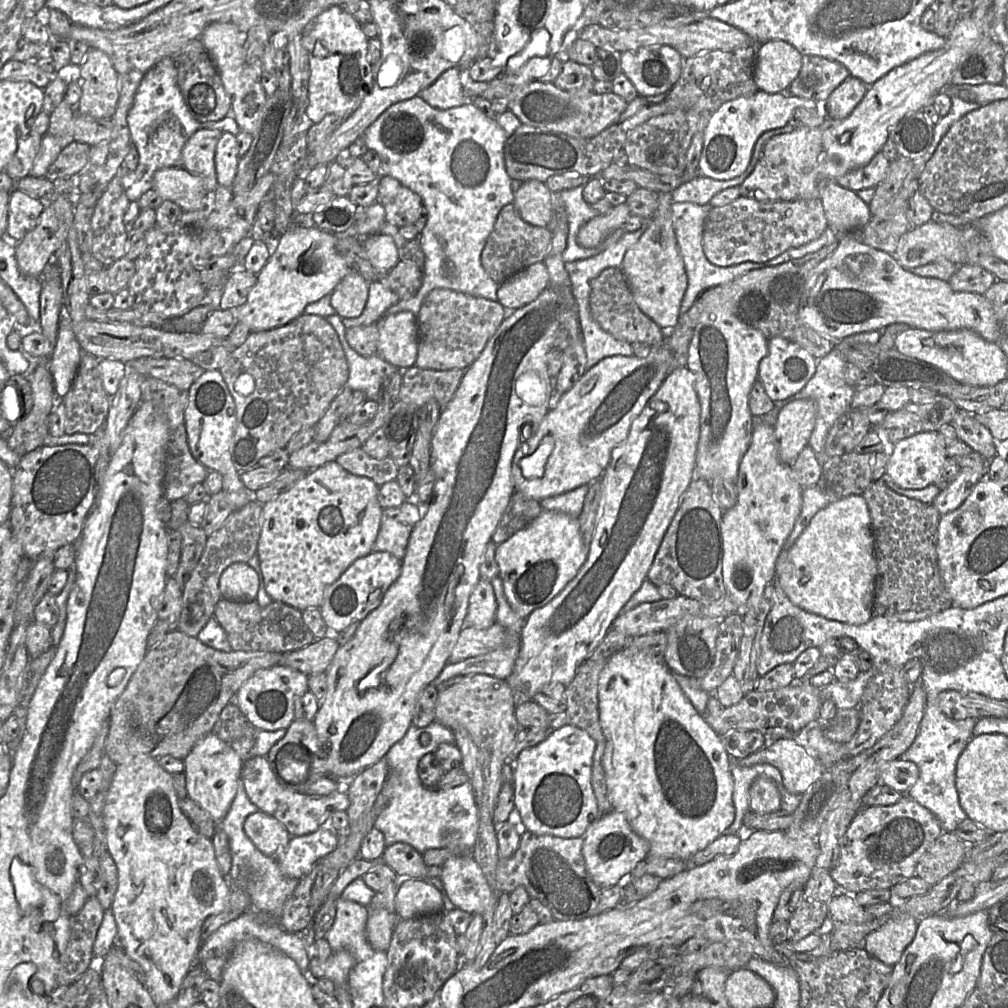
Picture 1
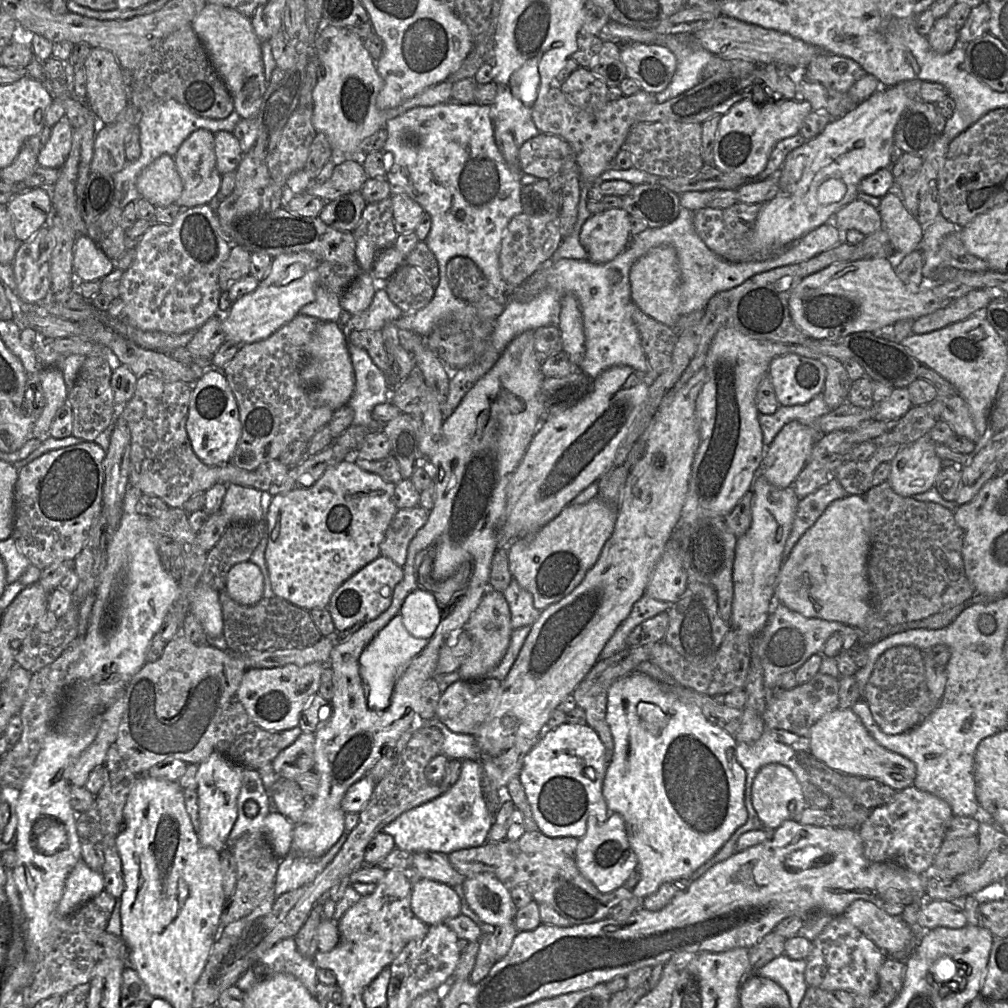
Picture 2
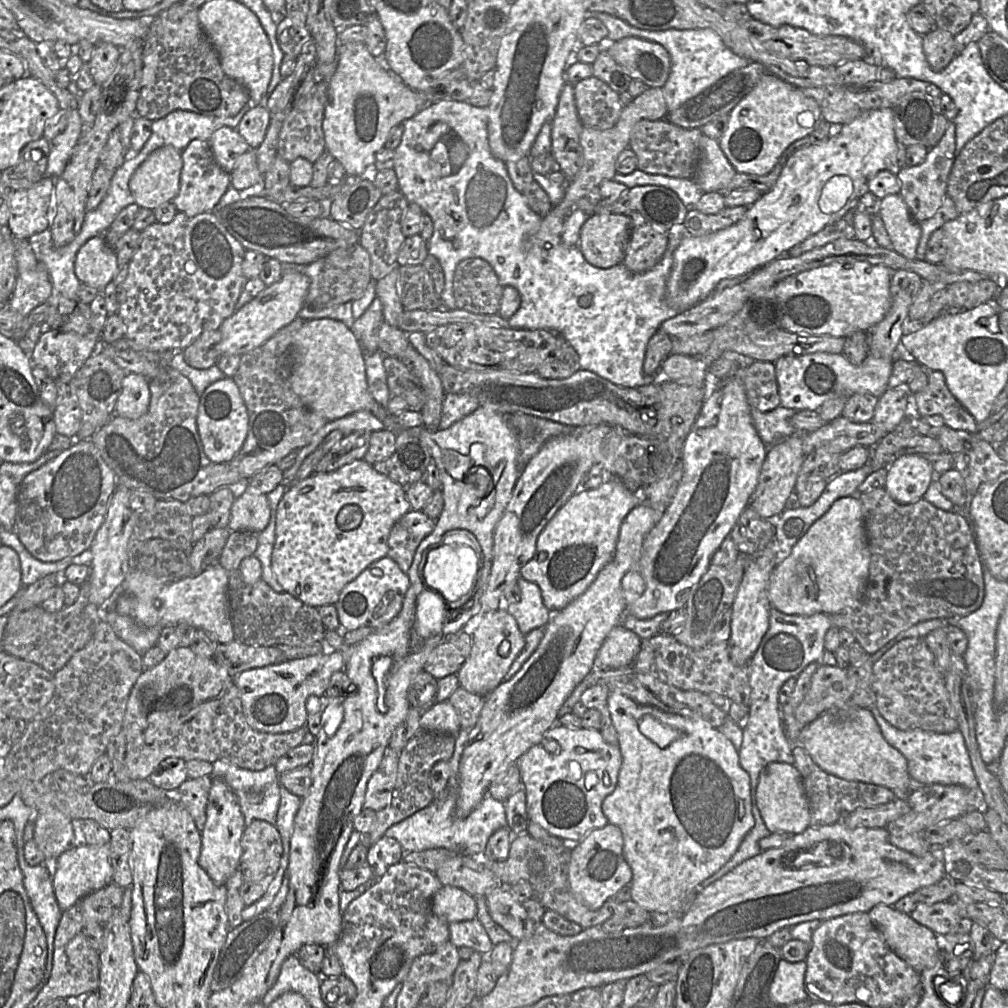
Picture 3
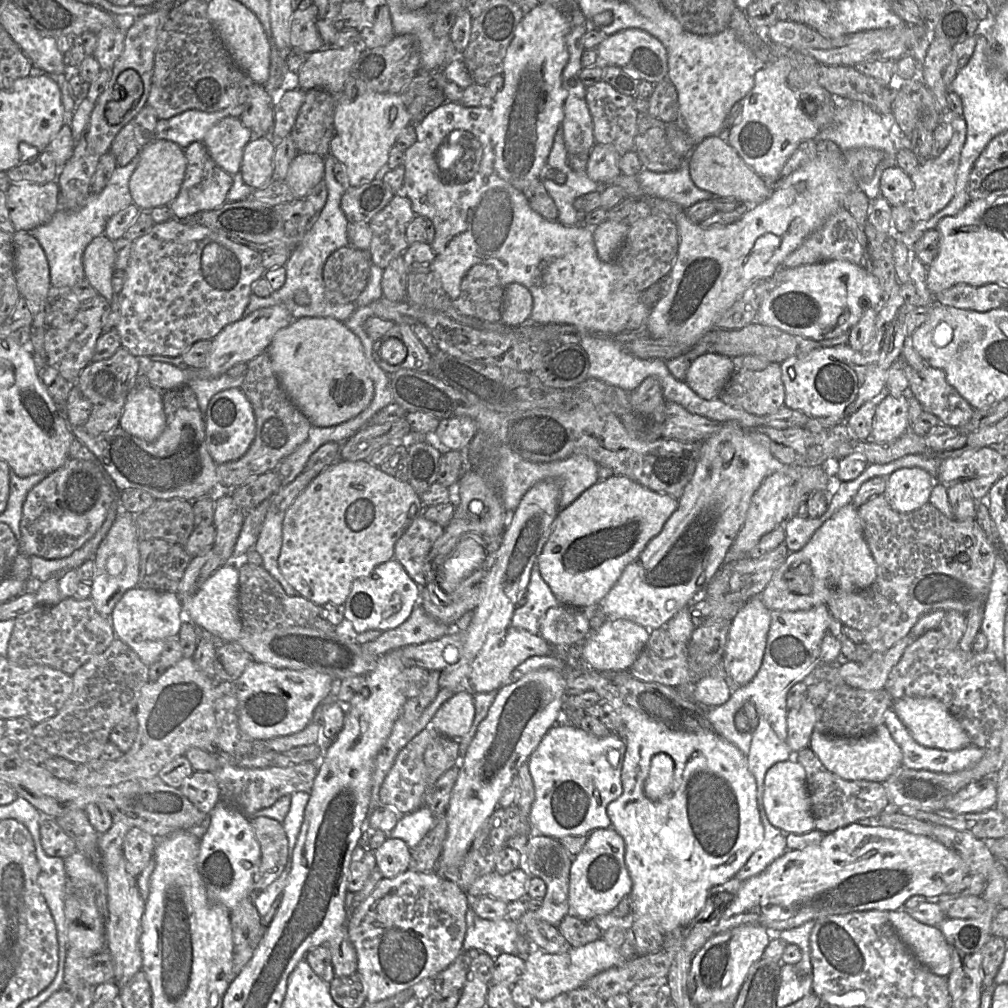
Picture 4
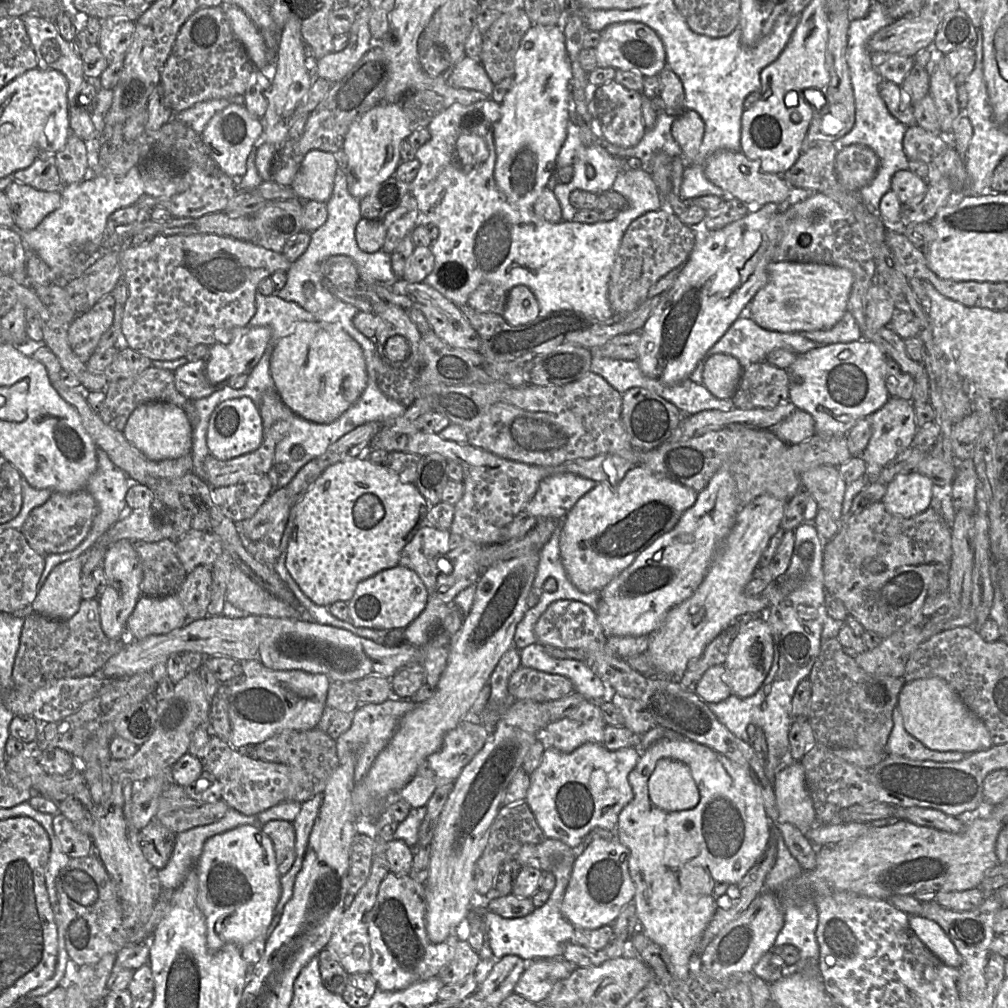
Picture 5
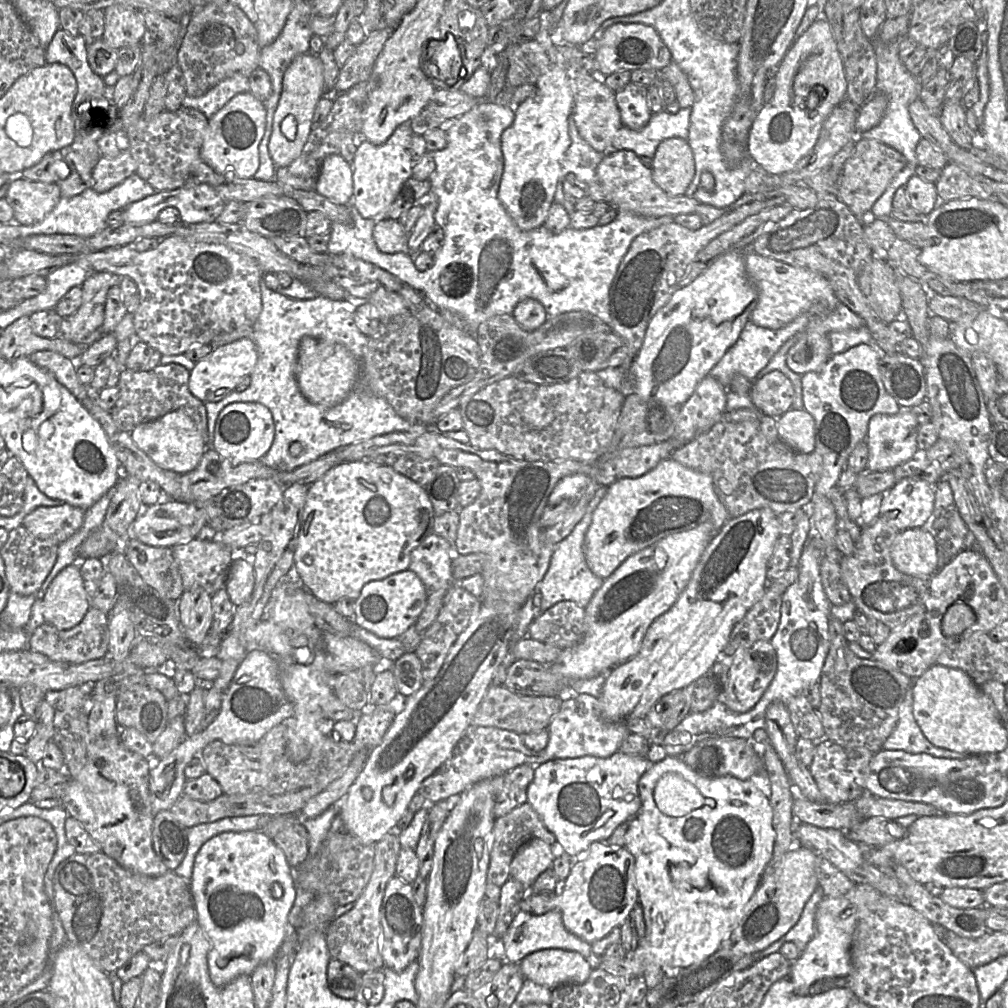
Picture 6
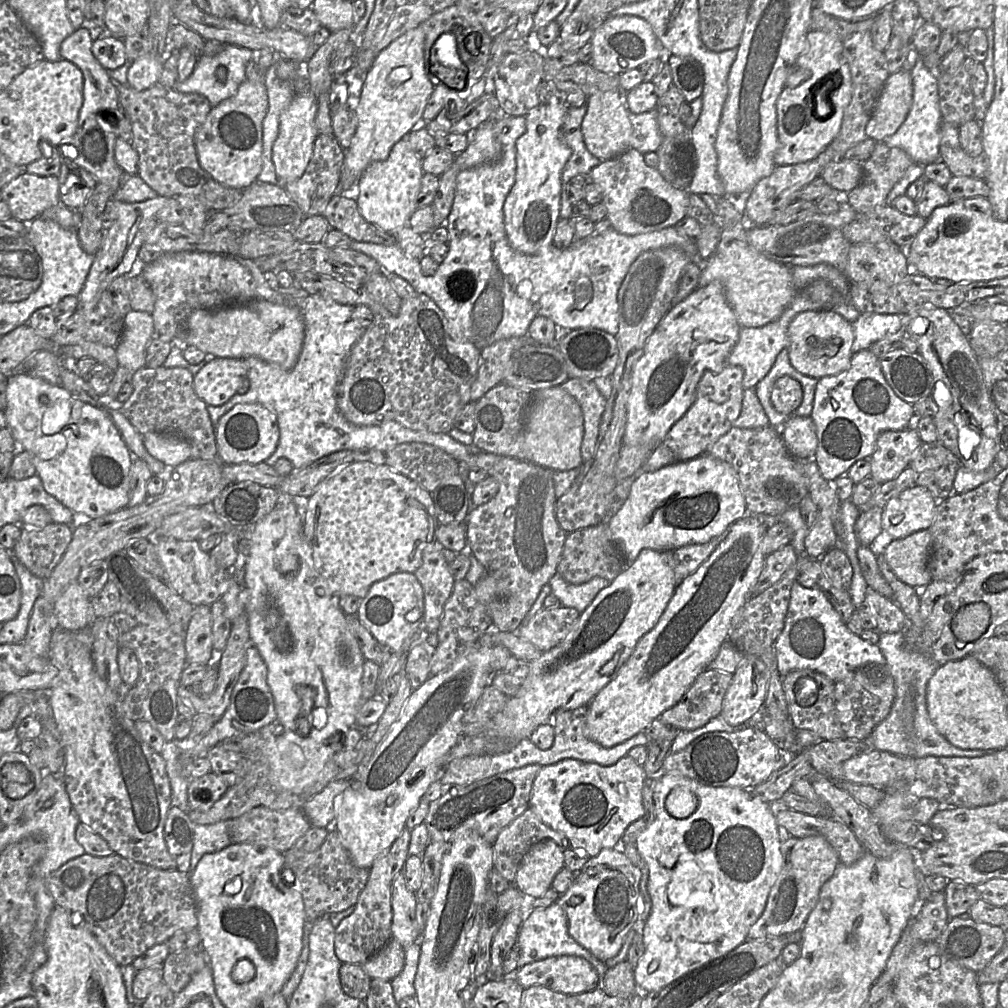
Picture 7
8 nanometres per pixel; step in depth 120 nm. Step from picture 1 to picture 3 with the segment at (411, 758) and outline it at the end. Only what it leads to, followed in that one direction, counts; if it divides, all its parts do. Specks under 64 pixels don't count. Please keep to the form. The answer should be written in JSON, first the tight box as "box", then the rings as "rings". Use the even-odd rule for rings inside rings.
{"box":[385,729,508,856],"rings":[[[471,729],[460,730],[456,735],[454,753],[449,760],[451,777],[449,786],[454,789],[442,806],[431,803],[406,819],[392,825],[385,831],[387,837],[395,838],[405,852],[420,851],[431,848],[447,848],[464,855],[481,856],[486,849],[491,835],[500,828],[508,827],[505,801],[499,801],[487,791],[480,804],[466,817],[456,814],[455,806],[458,791],[459,769],[462,754]]]}

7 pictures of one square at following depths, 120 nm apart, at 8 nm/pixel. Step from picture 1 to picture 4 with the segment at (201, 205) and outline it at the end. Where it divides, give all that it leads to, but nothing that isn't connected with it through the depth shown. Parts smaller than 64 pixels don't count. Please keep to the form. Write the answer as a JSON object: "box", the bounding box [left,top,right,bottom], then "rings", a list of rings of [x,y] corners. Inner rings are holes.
{"box":[129,140,186,212],"rings":[[[153,140],[141,148],[139,156],[139,164],[129,181],[133,204],[141,211],[147,212],[153,208],[168,206],[177,197],[184,179],[186,171],[184,150],[171,141]]]}

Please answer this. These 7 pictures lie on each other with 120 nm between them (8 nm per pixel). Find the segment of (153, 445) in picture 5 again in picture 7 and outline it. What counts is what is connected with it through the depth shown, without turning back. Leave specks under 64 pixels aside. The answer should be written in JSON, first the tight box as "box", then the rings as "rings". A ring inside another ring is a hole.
{"box":[143,432,192,468],"rings":[[[147,432],[143,443],[152,457],[173,468],[192,458],[190,443],[175,434]]]}

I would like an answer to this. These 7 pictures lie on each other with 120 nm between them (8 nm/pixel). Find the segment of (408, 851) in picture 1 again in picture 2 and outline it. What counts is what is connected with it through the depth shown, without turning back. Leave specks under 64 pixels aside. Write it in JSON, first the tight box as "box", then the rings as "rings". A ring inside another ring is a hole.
{"box":[412,852,466,887],"rings":[[[415,852],[412,869],[419,878],[438,881],[451,887],[461,886],[466,879],[466,876],[451,864],[448,855],[444,853]]]}

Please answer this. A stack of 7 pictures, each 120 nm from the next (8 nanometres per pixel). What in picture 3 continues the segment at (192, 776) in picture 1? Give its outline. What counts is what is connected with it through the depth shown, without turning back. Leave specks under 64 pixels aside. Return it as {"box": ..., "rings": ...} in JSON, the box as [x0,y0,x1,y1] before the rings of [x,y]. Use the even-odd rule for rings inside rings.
{"box":[199,777,246,885],"rings":[[[213,777],[206,807],[206,821],[201,833],[199,865],[219,885],[225,885],[239,868],[242,855],[241,838],[246,827],[237,797],[225,781]]]}

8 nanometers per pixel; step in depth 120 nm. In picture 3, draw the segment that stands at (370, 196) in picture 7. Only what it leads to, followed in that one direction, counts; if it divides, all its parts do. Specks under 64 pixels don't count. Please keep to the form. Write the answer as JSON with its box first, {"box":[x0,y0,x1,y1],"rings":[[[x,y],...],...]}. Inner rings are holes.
{"box":[322,40,427,178],"rings":[[[338,40],[336,62],[337,68],[328,81],[327,102],[322,122],[326,150],[343,166],[348,177],[367,178],[375,172],[373,164],[376,153],[384,148],[391,129],[414,116],[427,104],[421,93],[406,86],[397,74],[383,63],[379,63],[363,43],[341,43]]]}

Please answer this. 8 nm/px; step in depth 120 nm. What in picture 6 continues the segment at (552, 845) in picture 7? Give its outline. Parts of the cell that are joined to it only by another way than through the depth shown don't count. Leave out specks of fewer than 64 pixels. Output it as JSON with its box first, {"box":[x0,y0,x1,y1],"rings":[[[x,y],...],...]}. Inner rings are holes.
{"box":[510,839,556,889],"rings":[[[532,839],[524,843],[515,853],[510,865],[511,877],[530,889],[538,876],[552,867],[556,849],[551,844]]]}

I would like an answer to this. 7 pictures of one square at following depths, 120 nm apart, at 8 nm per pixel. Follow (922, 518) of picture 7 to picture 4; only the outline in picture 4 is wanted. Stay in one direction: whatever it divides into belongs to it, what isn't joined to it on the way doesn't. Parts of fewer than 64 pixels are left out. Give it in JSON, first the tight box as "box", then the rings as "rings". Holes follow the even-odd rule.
{"box":[884,468,935,512],"rings":[[[901,468],[887,477],[884,496],[894,510],[911,512],[929,502],[935,482],[922,468]]]}

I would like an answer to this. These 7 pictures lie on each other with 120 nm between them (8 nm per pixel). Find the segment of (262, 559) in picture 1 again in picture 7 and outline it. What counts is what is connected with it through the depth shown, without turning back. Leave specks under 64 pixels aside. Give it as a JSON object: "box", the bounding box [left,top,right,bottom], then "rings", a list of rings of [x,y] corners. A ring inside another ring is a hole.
{"box":[303,462,440,599],"rings":[[[353,462],[339,470],[334,471],[329,477],[324,479],[317,486],[313,494],[307,499],[303,533],[305,539],[312,548],[314,566],[321,578],[326,582],[331,594],[336,597],[353,595],[362,599],[366,596],[370,587],[375,582],[383,580],[395,573],[414,573],[422,564],[422,554],[425,548],[428,545],[437,542],[435,533],[439,525],[440,524],[437,520],[431,493],[417,484],[417,482],[409,479],[405,475],[396,473],[386,464],[375,465],[371,462]]]}

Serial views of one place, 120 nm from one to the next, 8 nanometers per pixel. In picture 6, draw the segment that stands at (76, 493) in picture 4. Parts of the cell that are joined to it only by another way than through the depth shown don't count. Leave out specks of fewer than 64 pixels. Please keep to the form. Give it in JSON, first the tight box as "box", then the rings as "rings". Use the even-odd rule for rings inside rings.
{"box":[22,503,84,544],"rings":[[[67,503],[39,506],[25,516],[22,525],[39,539],[61,544],[80,529],[84,516],[83,508]]]}

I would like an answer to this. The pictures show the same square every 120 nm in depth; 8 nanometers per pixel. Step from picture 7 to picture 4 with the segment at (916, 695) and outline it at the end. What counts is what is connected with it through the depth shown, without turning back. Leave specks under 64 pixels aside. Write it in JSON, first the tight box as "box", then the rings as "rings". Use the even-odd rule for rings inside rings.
{"box":[884,708,985,773],"rings":[[[890,708],[884,713],[884,725],[902,752],[902,764],[914,770],[954,773],[978,763],[985,750],[970,744],[959,750],[942,750],[919,744]]]}

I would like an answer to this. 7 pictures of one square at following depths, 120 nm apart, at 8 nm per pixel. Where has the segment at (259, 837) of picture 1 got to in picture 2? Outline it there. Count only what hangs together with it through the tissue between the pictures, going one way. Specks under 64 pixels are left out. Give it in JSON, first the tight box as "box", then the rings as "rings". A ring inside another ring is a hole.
{"box":[264,812,294,859],"rings":[[[270,812],[264,819],[264,835],[279,859],[292,852],[293,830],[294,824],[278,812]]]}

